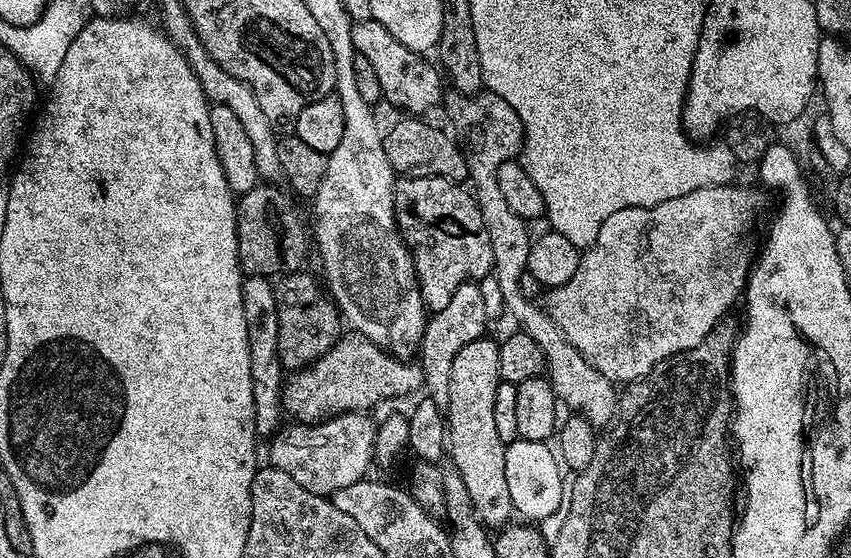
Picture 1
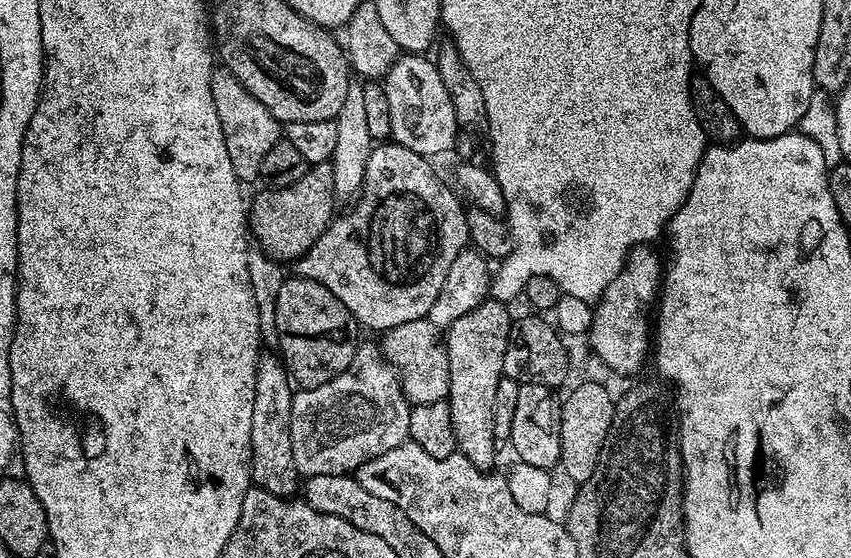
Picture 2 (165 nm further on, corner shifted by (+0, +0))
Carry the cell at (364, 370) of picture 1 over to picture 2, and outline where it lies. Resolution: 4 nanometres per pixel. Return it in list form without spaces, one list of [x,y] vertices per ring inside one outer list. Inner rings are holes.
[[[427,318],[414,322],[402,322],[402,326],[394,326],[383,333],[378,347],[384,357],[396,367],[400,375],[400,385],[408,403],[425,404],[447,400],[450,390],[450,362],[448,349],[441,333]]]

